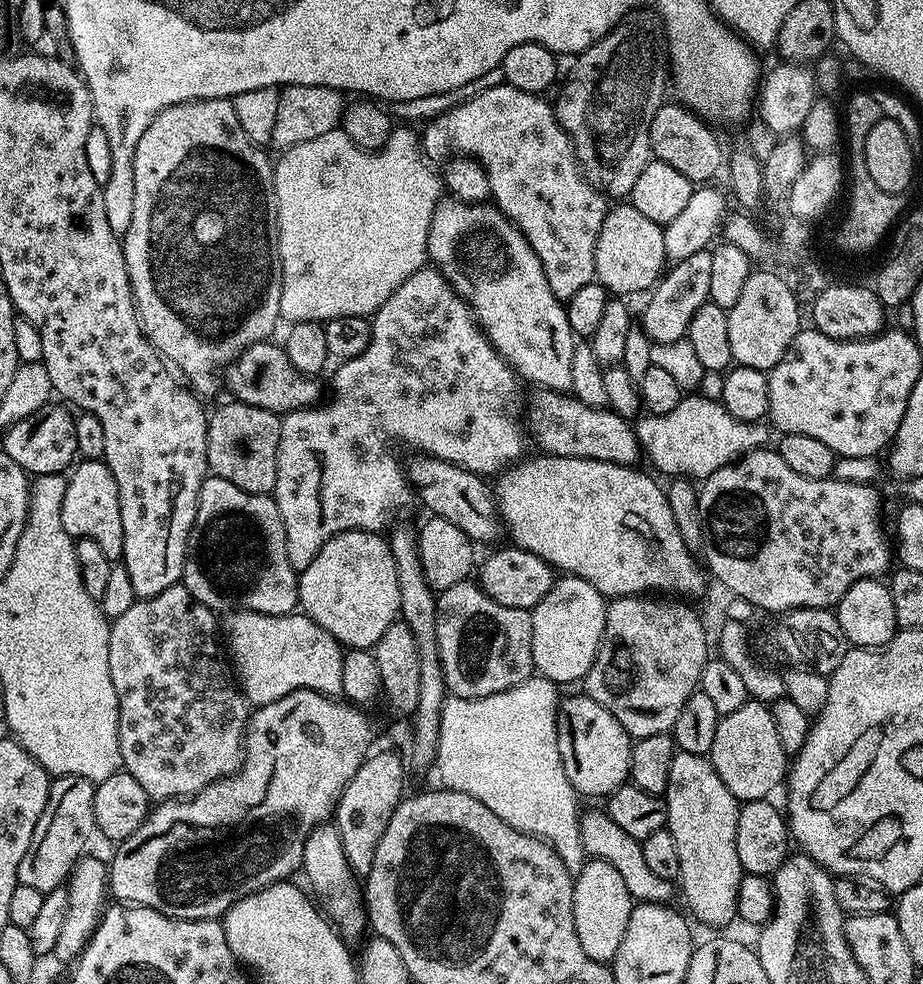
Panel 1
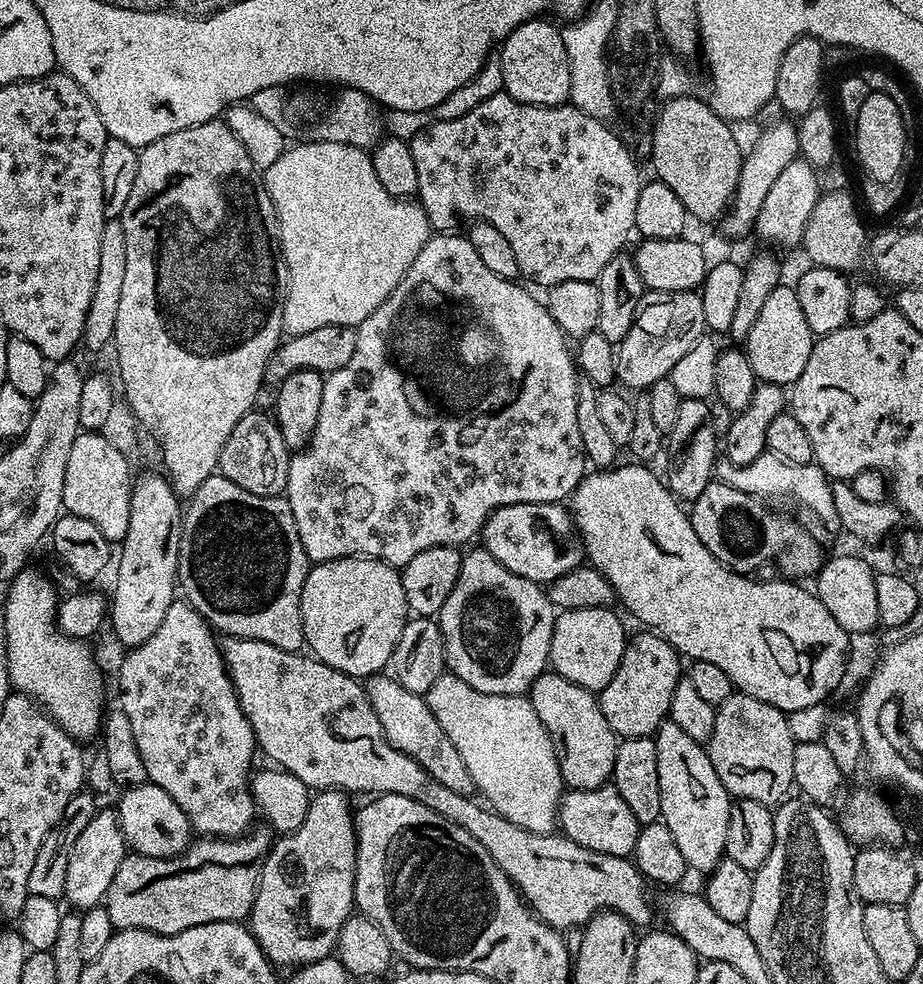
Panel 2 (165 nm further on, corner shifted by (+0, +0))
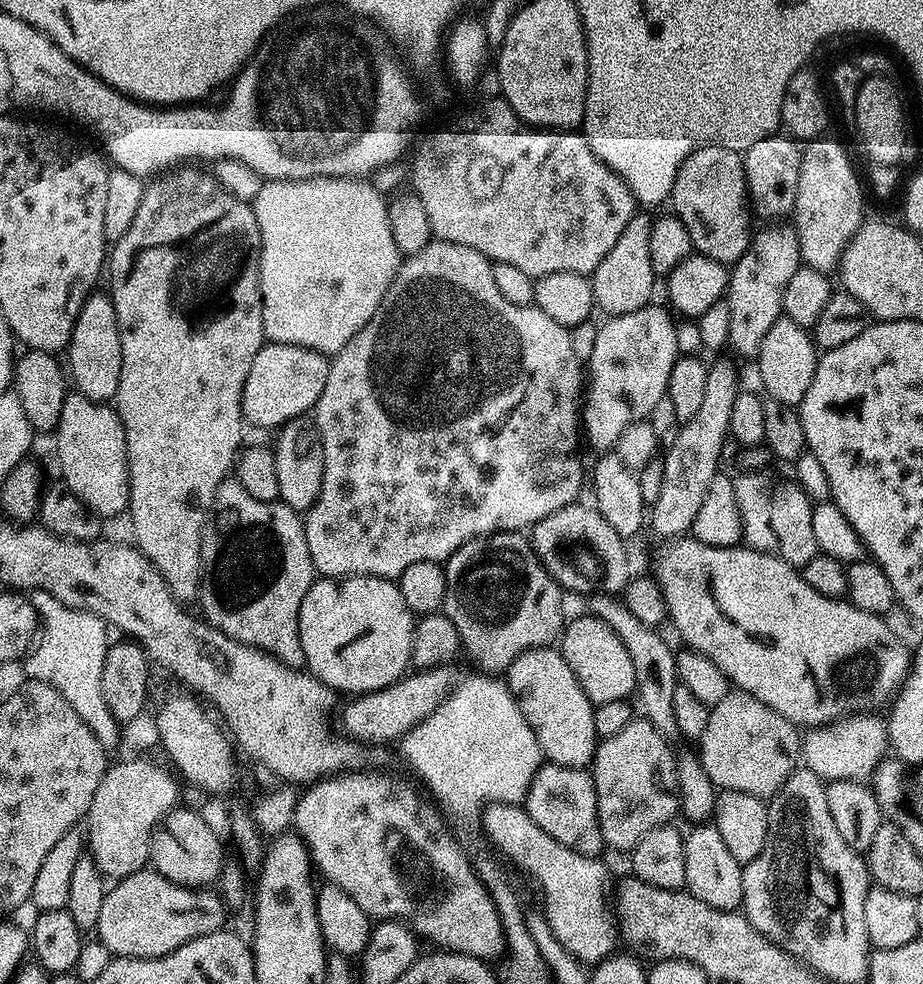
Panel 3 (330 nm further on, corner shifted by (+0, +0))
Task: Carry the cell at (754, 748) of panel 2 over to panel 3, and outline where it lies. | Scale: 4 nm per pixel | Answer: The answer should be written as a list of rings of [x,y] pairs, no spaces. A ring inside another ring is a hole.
[[[729,690],[722,702],[711,705],[706,730],[698,741],[698,759],[717,789],[771,798],[783,786],[786,778],[790,778],[790,774],[796,771],[800,760],[801,739],[797,725],[782,718],[782,714],[770,710],[766,702],[758,702],[758,698],[739,690]]]

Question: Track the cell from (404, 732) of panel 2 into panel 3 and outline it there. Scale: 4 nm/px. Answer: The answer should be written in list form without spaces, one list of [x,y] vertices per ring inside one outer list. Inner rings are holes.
[[[485,804],[478,824],[484,827],[489,842],[536,883],[544,899],[542,911],[546,922],[550,922],[550,930],[554,930],[558,942],[570,950],[575,960],[585,966],[595,966],[617,951],[618,921],[610,899],[614,879],[600,856],[578,854],[562,846],[562,842],[554,842],[520,804]]]

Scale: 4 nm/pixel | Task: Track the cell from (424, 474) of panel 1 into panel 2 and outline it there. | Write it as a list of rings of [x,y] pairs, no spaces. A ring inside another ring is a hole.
[[[512,503],[510,506],[496,508],[481,528],[480,540],[488,553],[497,558],[498,562],[511,573],[539,584],[552,583],[562,574],[581,567],[584,560],[583,545],[579,533],[576,531],[575,519],[559,503]]]

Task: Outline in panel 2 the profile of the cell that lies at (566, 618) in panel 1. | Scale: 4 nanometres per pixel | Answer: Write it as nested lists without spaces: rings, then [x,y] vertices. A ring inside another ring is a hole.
[[[611,607],[561,611],[554,622],[554,638],[550,638],[551,671],[593,694],[603,690],[622,662],[626,643],[624,624],[612,611]]]

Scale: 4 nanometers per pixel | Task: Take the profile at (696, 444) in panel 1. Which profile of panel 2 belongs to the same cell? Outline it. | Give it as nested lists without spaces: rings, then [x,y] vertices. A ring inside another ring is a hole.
[[[765,450],[749,465],[735,465],[734,462],[721,459],[716,465],[715,475],[719,483],[734,486],[734,490],[742,490],[746,494],[772,500],[797,500],[808,512],[813,512],[824,524],[837,523],[834,495],[831,494],[830,477],[815,462],[811,464],[795,464],[778,458],[778,454]]]

